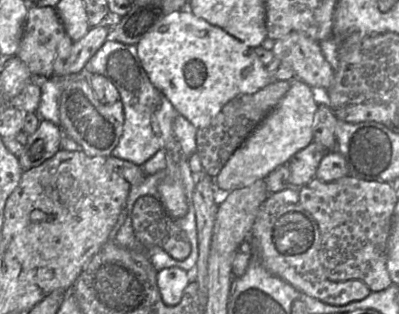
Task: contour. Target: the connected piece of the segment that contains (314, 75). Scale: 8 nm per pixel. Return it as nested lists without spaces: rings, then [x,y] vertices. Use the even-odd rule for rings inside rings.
[[[292,31],[275,40],[273,54],[288,63],[298,78],[311,88],[330,87],[335,71],[326,60],[319,42],[299,31]]]

